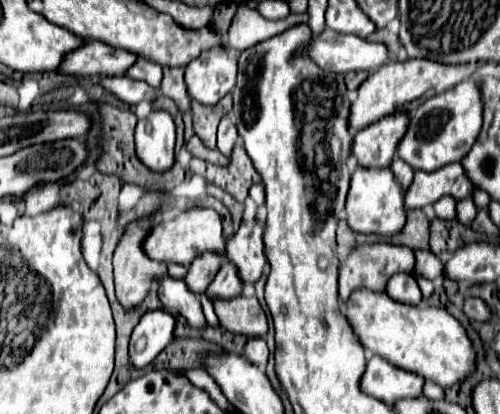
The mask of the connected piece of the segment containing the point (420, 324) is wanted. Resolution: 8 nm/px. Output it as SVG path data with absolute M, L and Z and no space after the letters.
M358 288L344 306L344 316L356 338L370 354L382 356L398 368L420 374L442 388L462 382L474 370L474 348L462 324L442 308L408 306L392 300L386 292Z

